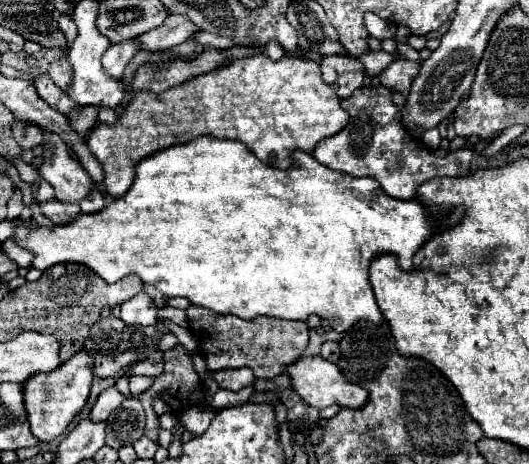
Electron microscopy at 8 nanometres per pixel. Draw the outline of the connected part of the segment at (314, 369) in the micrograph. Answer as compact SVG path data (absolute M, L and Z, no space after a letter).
M307 355L297 359L295 363L285 367L287 375L291 377L291 387L293 391L297 391L305 401L309 401L309 405L315 405L317 409L325 409L333 403L343 405L343 407L351 407L357 409L367 401L365 389L361 389L359 385L353 385L349 381L345 381L345 377L341 375L341 371L337 369L335 363L323 359L321 355Z

